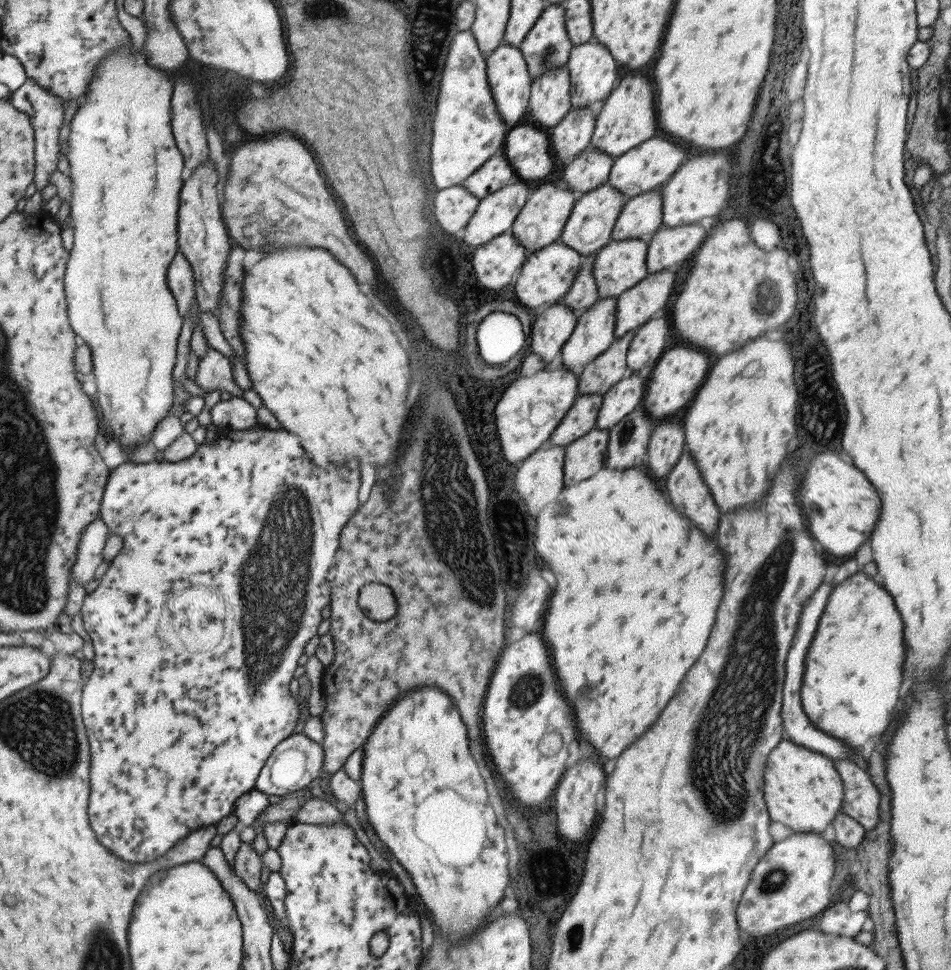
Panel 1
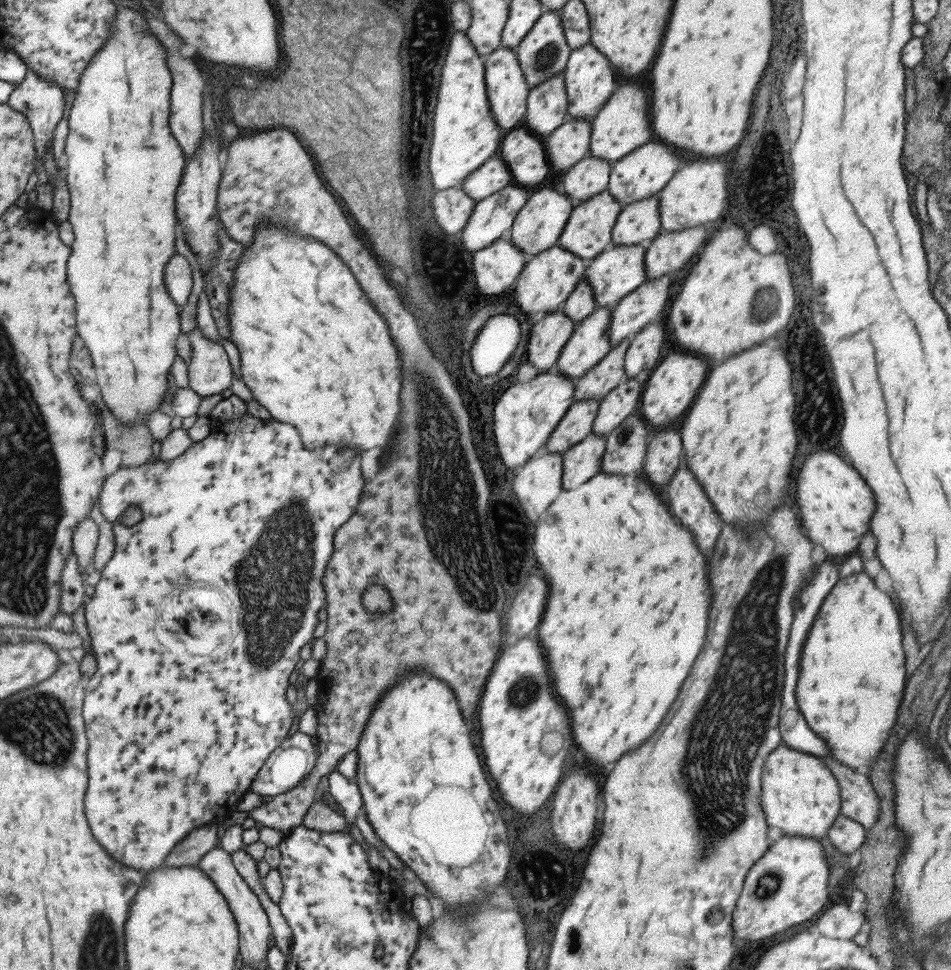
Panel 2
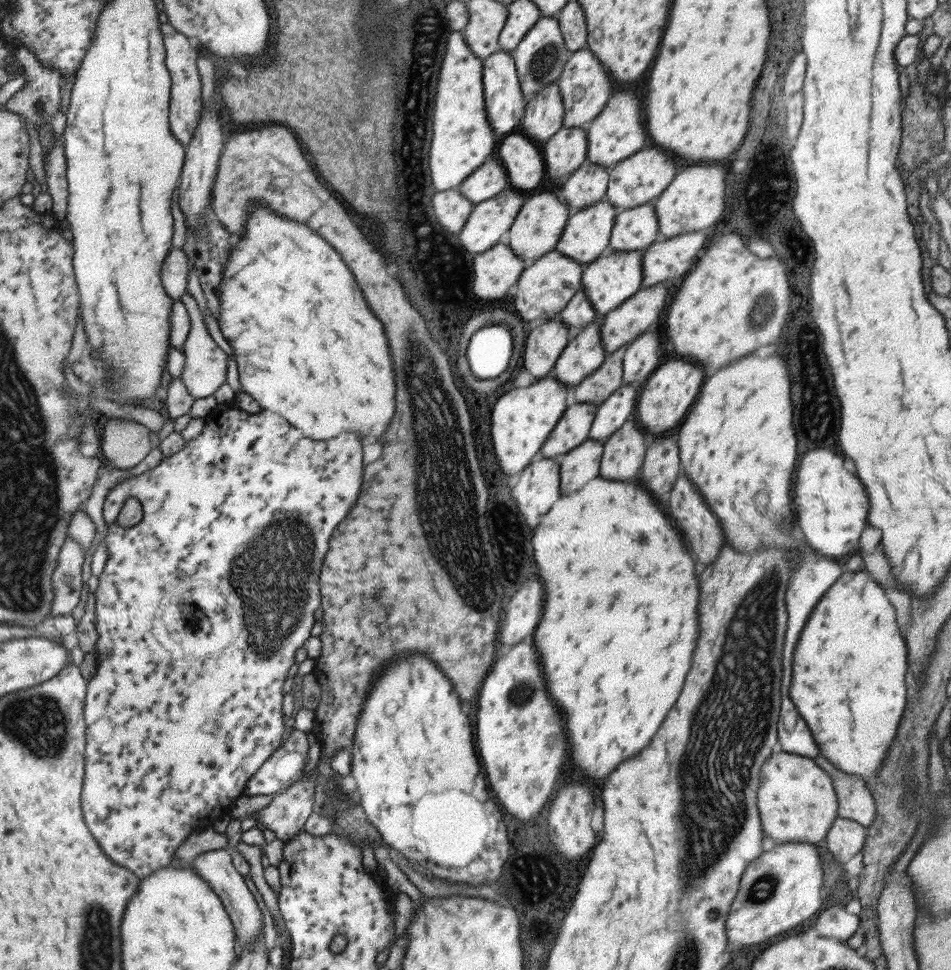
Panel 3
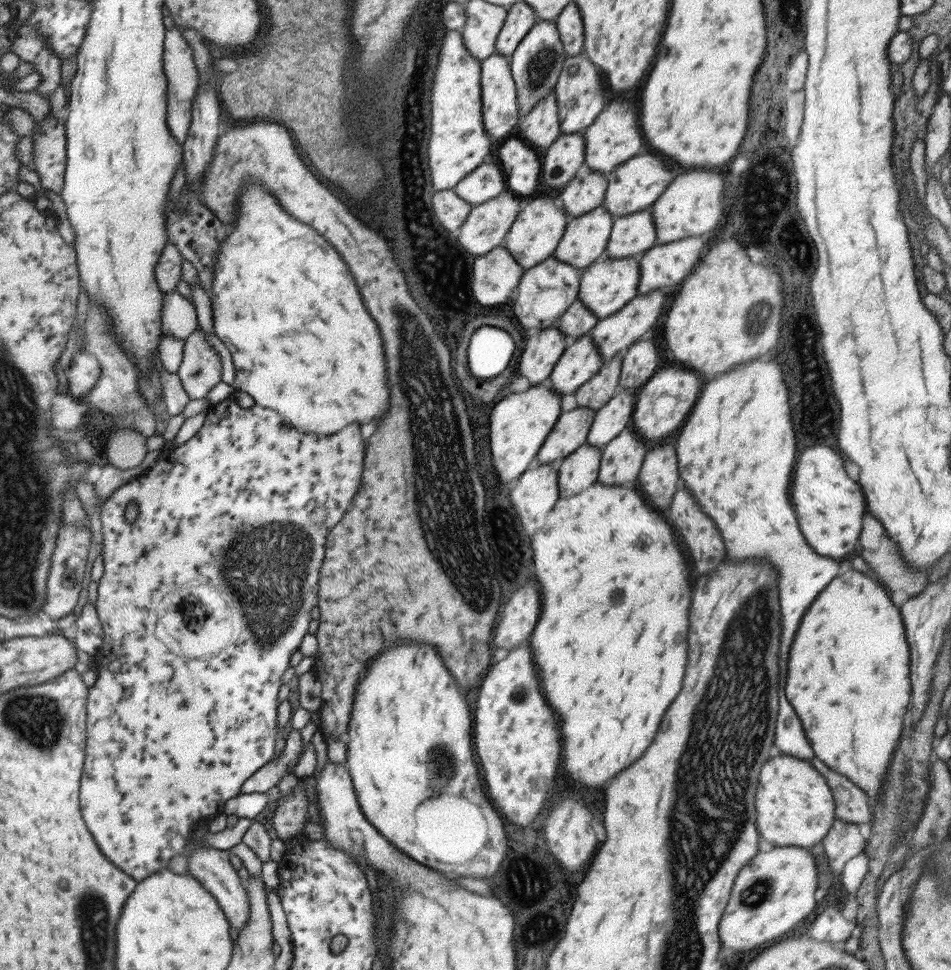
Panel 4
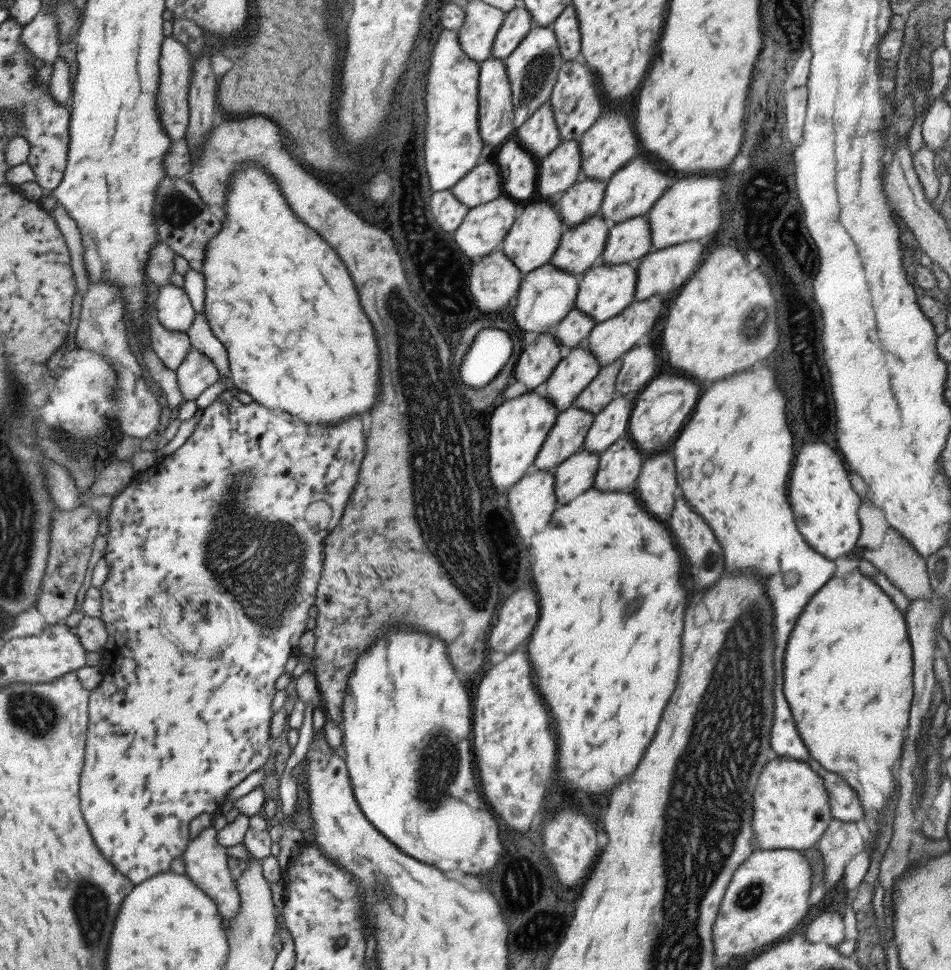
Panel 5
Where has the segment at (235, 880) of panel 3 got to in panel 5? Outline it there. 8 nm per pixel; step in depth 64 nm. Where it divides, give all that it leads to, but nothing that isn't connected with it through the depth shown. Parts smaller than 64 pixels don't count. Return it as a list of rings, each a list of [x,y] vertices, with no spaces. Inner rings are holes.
[[[212,822],[195,838],[189,840],[181,857],[184,875],[216,904],[218,913],[223,919],[231,920],[237,914],[238,909],[237,889],[234,887],[234,875],[228,869],[229,857],[225,853],[225,848],[217,844],[216,830]]]

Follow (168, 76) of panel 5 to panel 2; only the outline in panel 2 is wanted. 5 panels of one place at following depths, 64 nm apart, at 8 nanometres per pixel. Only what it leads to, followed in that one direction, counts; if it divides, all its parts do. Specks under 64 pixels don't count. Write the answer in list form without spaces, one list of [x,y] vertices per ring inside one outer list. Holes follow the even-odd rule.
[[[147,18],[149,22],[149,31],[153,32],[154,36],[166,50],[164,61],[172,78],[170,88],[170,105],[168,114],[168,125],[170,133],[177,141],[177,144],[184,152],[185,162],[190,159],[193,151],[198,147],[200,138],[203,134],[202,126],[202,92],[204,87],[204,78],[200,73],[200,69],[195,66],[192,57],[181,56],[181,46],[184,42],[165,24],[161,18]]]

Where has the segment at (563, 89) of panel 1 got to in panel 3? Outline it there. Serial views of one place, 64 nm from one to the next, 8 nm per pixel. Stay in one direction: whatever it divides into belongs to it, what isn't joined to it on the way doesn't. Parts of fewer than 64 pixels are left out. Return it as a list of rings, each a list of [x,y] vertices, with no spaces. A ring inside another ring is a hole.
[[[556,82],[544,86],[525,104],[521,134],[539,146],[562,127],[563,105]]]

